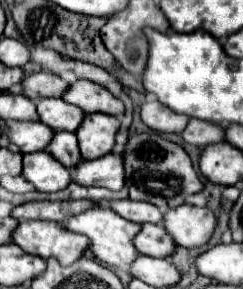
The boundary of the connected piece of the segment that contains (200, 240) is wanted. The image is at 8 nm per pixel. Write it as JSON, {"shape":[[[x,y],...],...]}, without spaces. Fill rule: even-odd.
{"shape":[[[183,204],[165,214],[165,228],[179,246],[199,248],[207,244],[217,228],[217,216],[209,208]]]}

